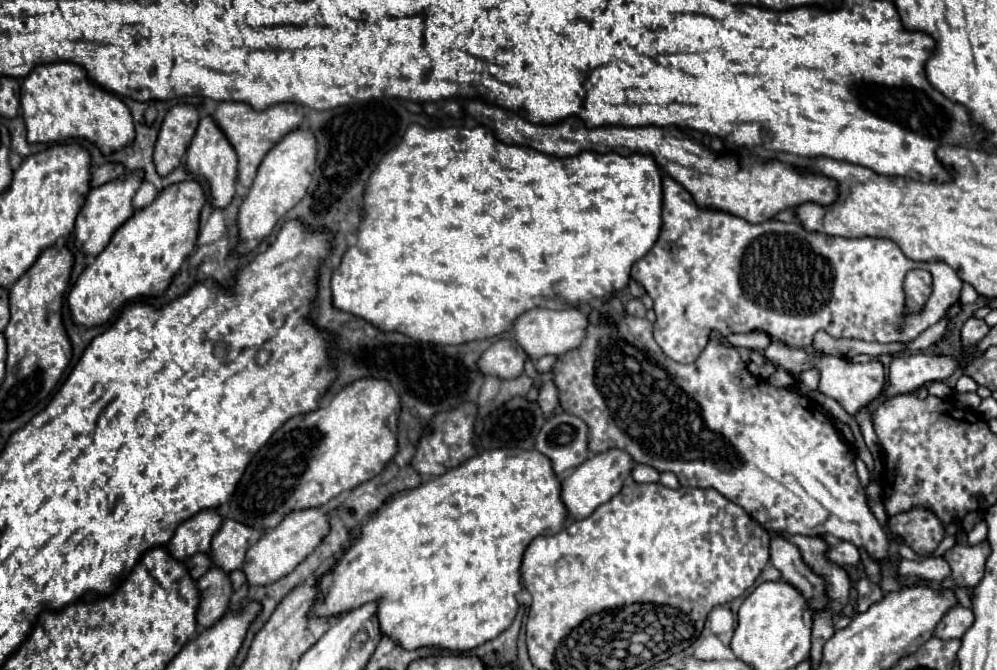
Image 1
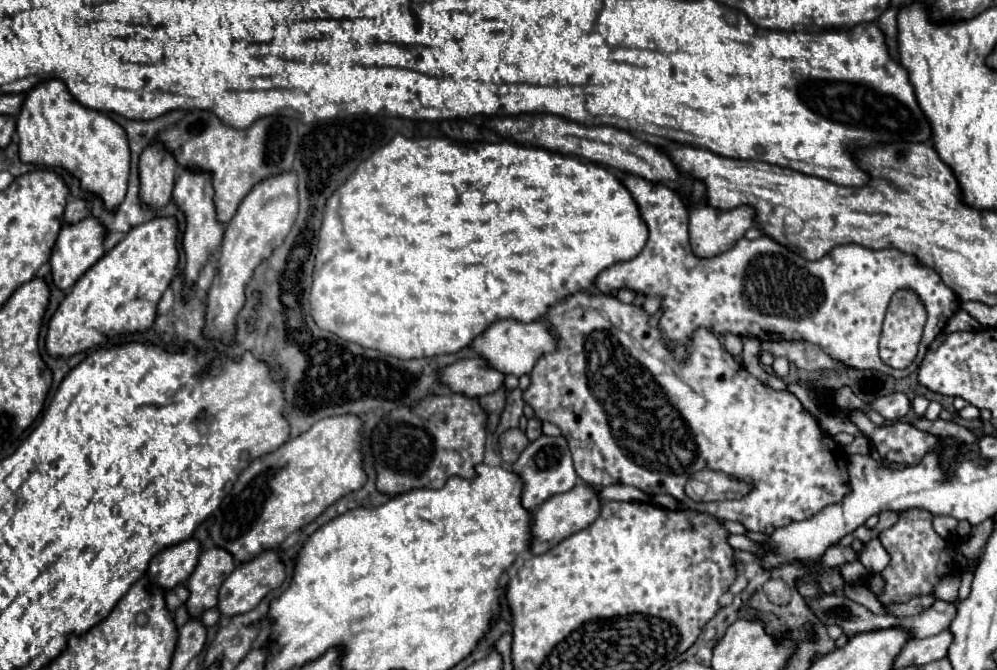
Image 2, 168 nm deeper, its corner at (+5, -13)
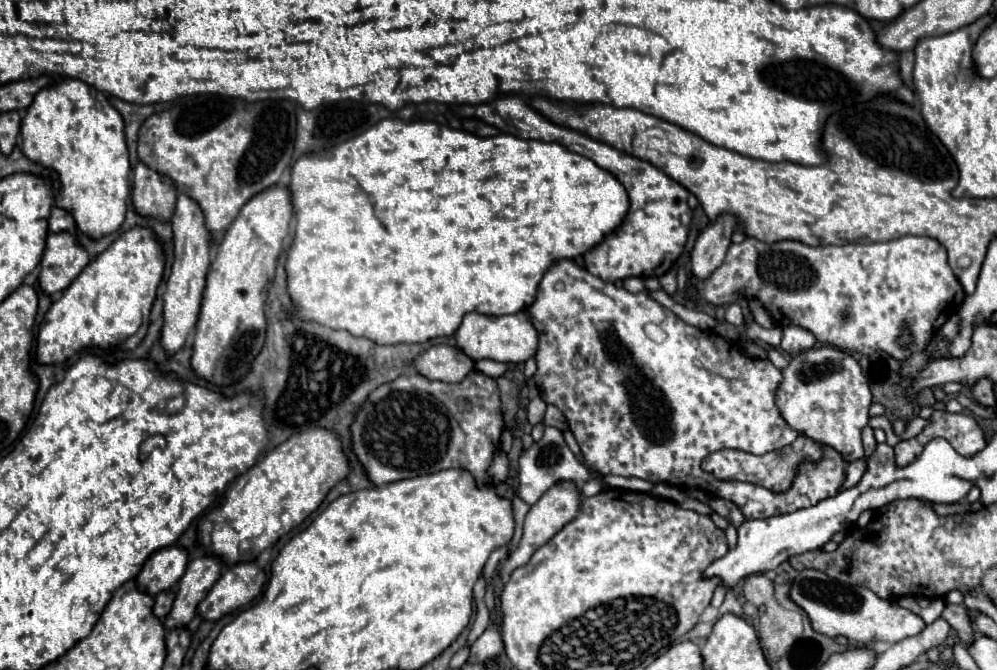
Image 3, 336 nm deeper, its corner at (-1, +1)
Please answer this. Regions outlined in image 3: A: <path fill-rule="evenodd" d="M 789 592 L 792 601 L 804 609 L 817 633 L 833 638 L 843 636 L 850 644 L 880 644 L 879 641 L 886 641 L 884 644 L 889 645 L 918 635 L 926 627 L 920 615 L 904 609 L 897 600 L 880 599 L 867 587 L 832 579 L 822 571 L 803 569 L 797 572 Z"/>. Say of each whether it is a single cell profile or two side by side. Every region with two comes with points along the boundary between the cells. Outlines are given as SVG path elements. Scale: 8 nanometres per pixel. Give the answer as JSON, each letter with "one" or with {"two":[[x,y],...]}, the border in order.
{"A":"one"}

